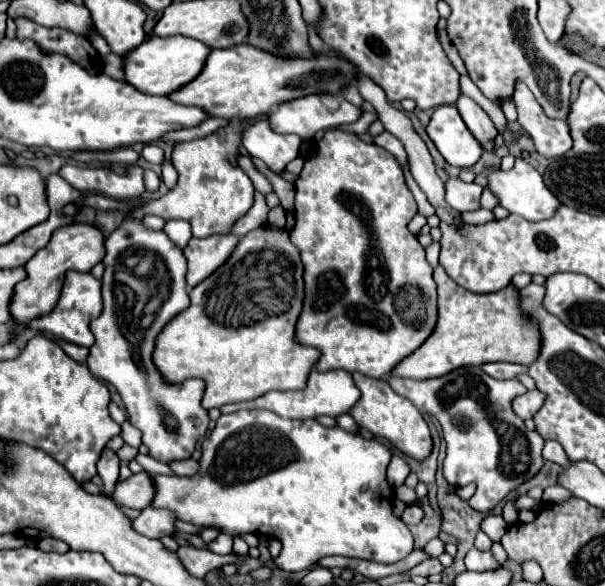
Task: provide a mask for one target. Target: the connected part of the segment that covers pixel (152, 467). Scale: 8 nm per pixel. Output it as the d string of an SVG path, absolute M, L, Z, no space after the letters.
M138 453L135 460L150 474L175 475L168 465L153 459L149 454Z

